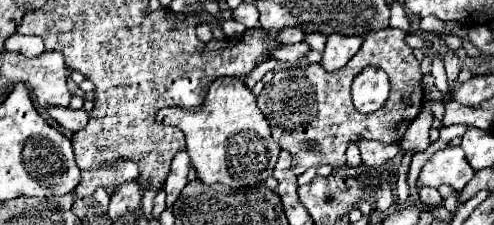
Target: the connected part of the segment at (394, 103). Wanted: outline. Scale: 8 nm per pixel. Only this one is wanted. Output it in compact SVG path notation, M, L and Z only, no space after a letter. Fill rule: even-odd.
M386 28L380 32L370 32L352 60L336 72L324 72L320 64L306 64L302 68L276 72L272 82L264 84L262 88L258 96L258 108L272 128L274 142L292 154L292 172L300 176L312 166L344 166L344 152L350 140L368 138L384 144L400 142L406 128L422 108L424 94L420 88L420 78L420 62L416 60L414 50L406 44L406 32ZM366 66L378 66L386 70L392 86L386 104L372 114L360 114L350 98L352 78Z

